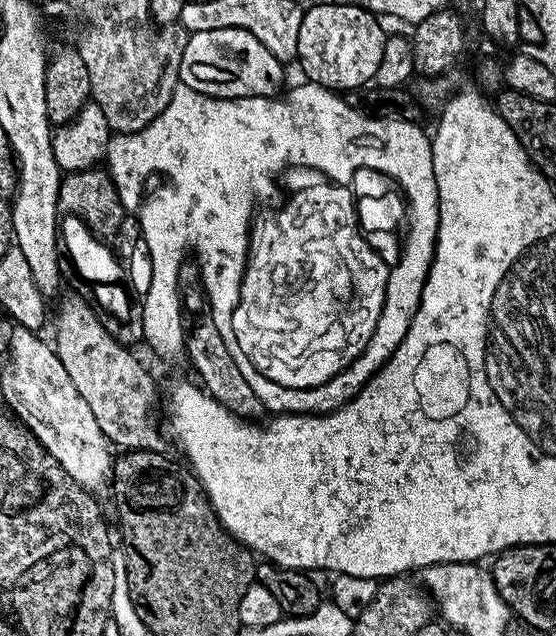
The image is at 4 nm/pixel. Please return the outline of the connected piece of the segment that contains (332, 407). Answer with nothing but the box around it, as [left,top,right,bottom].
[254,314,395,416]

